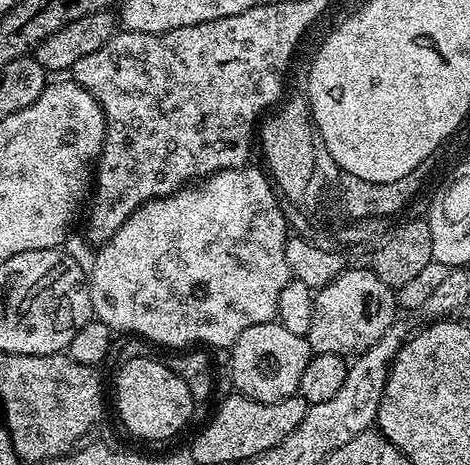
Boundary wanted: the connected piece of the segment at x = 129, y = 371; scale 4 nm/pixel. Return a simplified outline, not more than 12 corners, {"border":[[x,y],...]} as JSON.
{"border":[[132,358],[116,378],[120,422],[172,438],[192,418],[190,388],[167,361]]}

